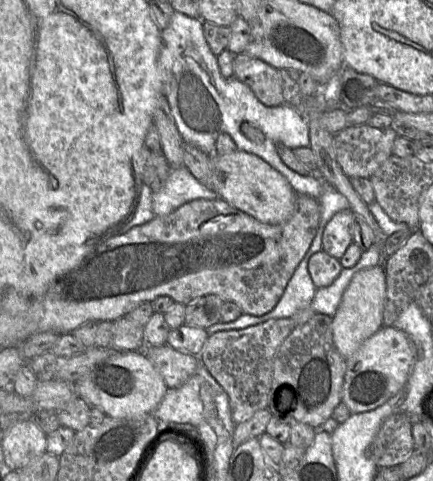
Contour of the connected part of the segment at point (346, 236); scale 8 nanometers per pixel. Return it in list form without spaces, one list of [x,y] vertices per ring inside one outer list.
[[[351,208],[337,212],[326,224],[322,237],[322,250],[340,259],[352,243]]]

